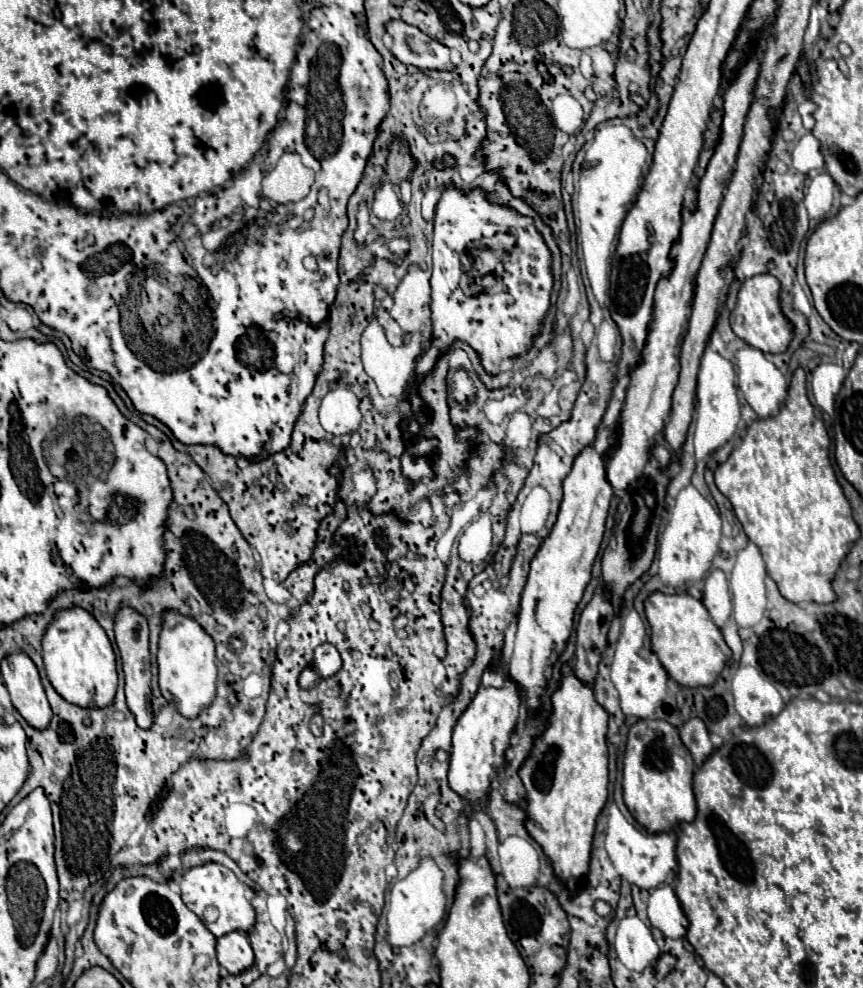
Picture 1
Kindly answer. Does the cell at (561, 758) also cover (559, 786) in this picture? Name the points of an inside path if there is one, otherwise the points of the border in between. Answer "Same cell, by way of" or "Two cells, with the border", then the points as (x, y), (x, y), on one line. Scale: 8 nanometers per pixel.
Same cell, by way of (559, 772)

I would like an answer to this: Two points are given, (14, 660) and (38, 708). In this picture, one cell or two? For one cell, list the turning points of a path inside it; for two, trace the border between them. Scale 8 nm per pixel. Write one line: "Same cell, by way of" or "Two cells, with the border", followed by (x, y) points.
Same cell, by way of (23, 686)

